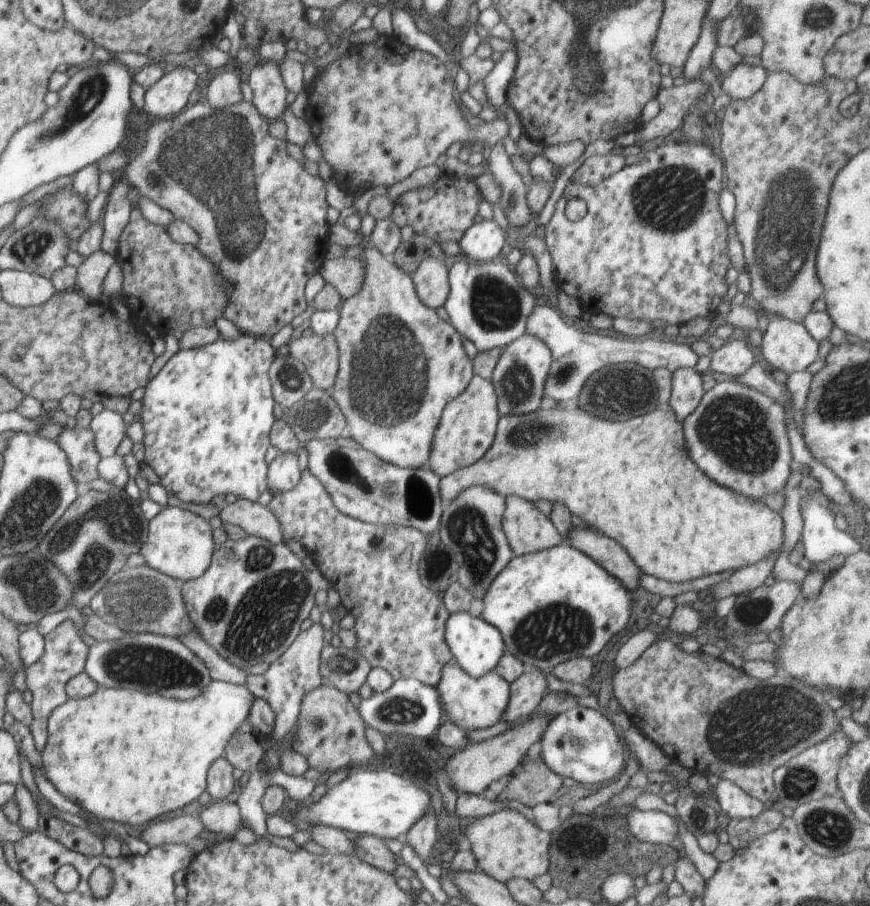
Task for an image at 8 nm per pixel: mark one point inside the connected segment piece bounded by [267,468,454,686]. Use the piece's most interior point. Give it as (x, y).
(401, 624)

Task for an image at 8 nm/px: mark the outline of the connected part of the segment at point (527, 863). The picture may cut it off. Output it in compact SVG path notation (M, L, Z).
M505 807L500 812L474 819L467 824L465 845L470 848L479 870L497 882L507 884L512 878L536 880L549 870L551 834L532 824L518 810Z

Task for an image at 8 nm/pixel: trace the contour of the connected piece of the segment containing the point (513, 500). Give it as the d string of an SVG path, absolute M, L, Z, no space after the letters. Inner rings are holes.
M518 496L506 497L503 528L514 557L547 550L564 542L554 522L531 501Z

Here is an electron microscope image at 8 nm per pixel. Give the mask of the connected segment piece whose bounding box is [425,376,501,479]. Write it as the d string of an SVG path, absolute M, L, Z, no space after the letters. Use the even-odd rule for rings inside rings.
M475 376L466 390L448 402L444 408L434 436L434 446L427 469L432 470L440 479L456 470L470 467L481 460L492 447L496 438L500 414L495 387L491 380Z

